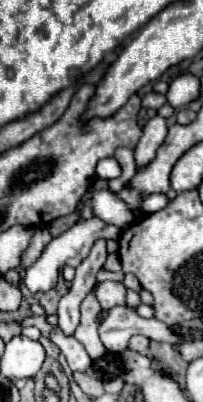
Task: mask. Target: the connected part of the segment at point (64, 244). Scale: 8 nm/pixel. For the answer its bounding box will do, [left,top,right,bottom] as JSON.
[24,217,120,293]

